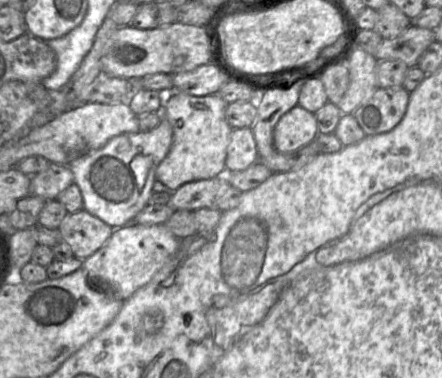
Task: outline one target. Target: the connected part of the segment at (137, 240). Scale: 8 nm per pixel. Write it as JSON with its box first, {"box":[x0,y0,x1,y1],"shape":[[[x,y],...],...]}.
{"box":[82,223,180,301],"shape":[[[130,223],[114,229],[109,240],[83,260],[82,268],[86,270],[92,285],[125,301],[175,256],[179,246],[180,239],[165,224]]]}

